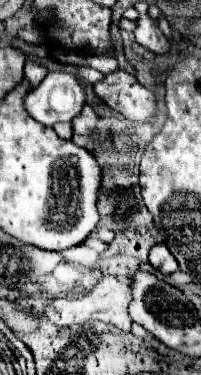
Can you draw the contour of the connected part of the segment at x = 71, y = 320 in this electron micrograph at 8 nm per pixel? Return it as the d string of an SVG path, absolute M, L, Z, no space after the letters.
M105 276L81 298L53 298L49 302L47 310L45 310L45 316L55 326L71 326L71 324L85 324L85 322L91 322L91 320L99 320L99 322L113 324L113 326L117 326L117 328L127 332L131 328L131 318L127 314L129 302L131 302L129 286L119 282L113 276Z

